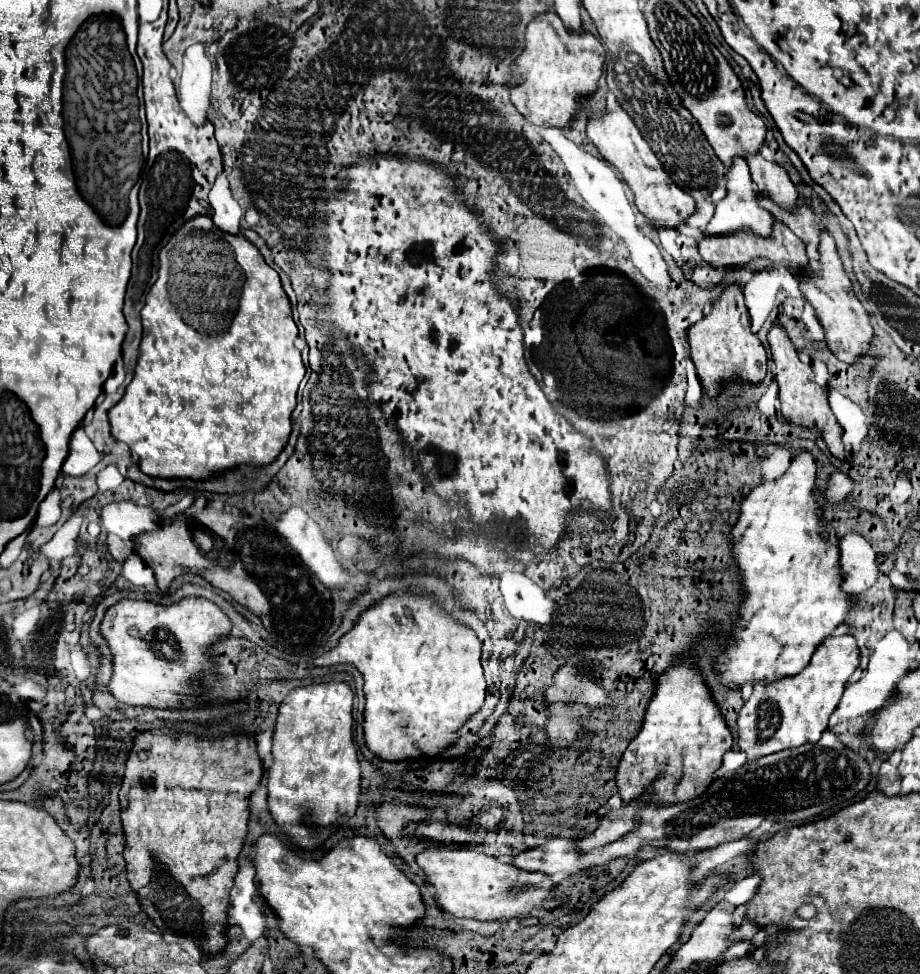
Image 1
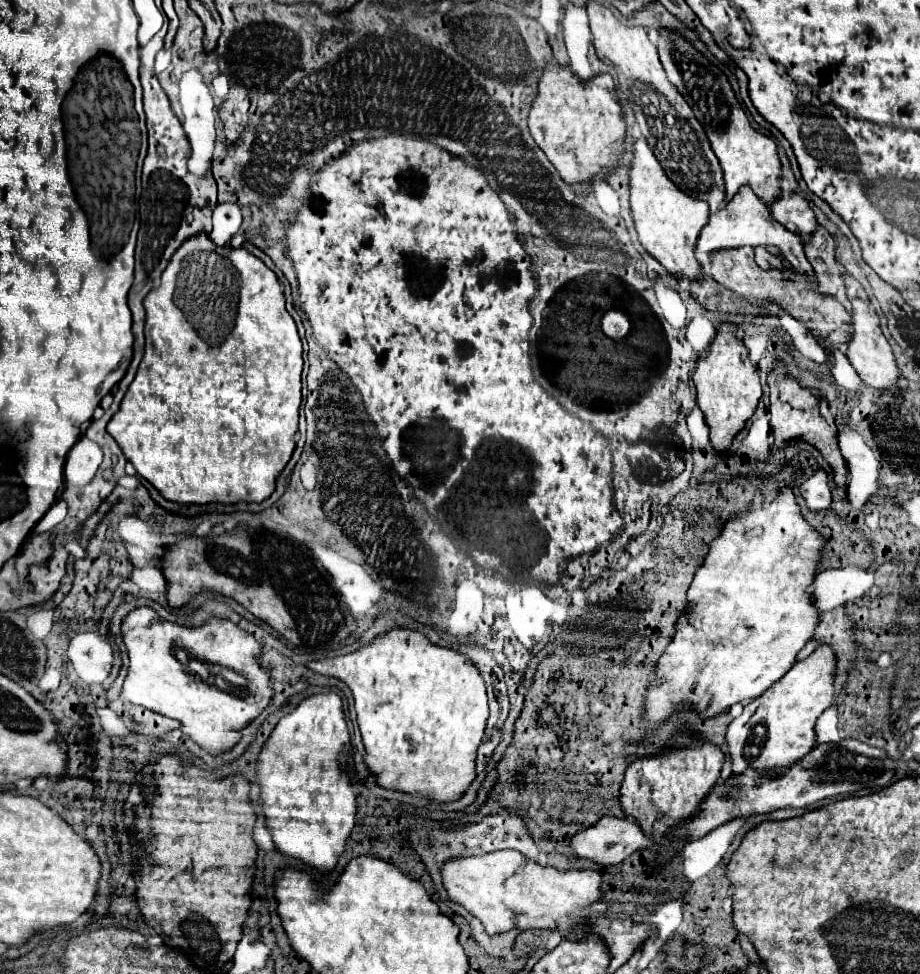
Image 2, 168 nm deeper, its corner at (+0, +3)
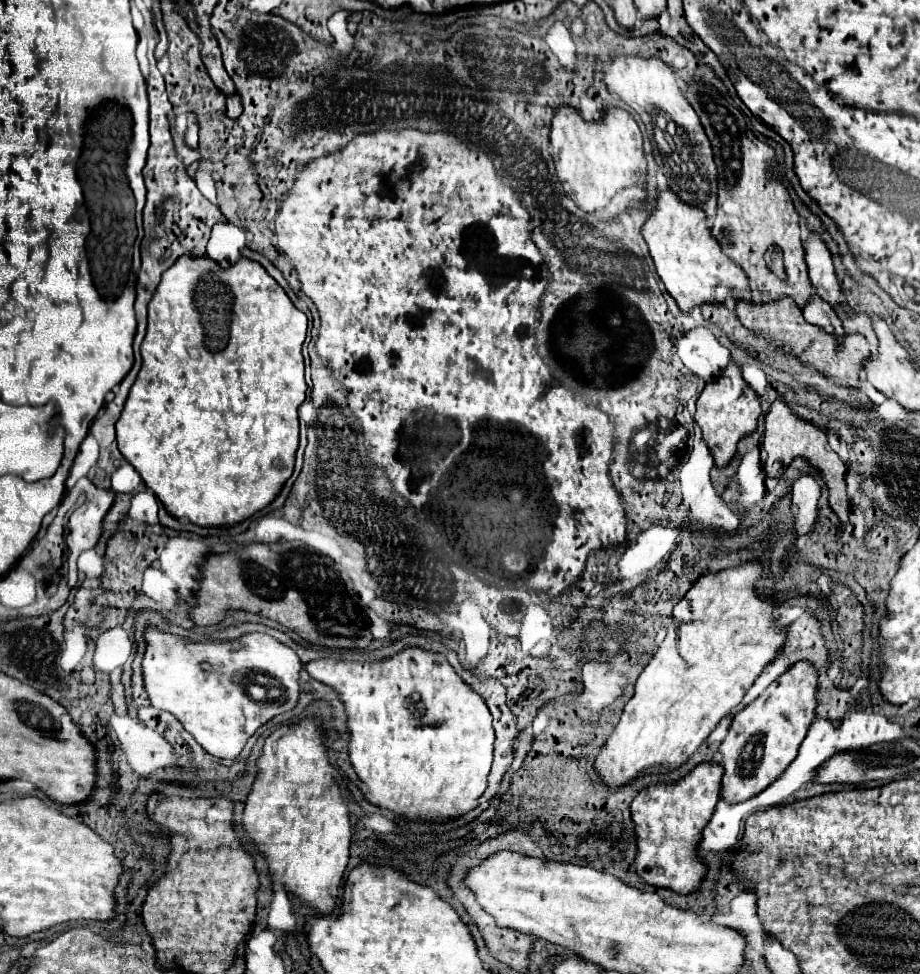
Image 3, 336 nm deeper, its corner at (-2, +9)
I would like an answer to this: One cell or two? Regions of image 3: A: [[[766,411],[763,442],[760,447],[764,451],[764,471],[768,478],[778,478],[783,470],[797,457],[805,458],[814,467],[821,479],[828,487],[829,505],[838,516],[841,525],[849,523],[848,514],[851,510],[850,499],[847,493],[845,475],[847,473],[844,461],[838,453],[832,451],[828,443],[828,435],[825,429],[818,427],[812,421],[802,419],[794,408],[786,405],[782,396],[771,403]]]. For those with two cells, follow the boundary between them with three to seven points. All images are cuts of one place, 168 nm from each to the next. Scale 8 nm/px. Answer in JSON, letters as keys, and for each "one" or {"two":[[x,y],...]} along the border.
{"A":"one"}

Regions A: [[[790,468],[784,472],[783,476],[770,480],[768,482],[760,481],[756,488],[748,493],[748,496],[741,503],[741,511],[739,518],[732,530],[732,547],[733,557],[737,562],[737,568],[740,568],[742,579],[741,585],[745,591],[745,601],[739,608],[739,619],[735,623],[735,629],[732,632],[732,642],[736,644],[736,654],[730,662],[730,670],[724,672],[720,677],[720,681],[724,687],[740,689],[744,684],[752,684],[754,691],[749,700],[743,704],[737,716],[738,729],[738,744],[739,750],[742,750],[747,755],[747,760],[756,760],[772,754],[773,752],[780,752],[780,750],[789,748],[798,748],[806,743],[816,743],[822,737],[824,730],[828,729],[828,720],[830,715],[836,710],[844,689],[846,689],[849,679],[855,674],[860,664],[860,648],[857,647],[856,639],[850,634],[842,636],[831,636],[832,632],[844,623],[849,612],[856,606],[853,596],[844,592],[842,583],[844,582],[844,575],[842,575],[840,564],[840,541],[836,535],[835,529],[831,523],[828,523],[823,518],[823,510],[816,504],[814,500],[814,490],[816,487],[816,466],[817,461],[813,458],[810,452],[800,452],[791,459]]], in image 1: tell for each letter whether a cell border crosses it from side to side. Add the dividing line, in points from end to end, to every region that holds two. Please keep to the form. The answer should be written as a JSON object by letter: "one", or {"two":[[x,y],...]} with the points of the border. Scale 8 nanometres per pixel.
{"A":{"two":[[830,636],[815,648],[809,662],[794,675],[752,684]]}}

